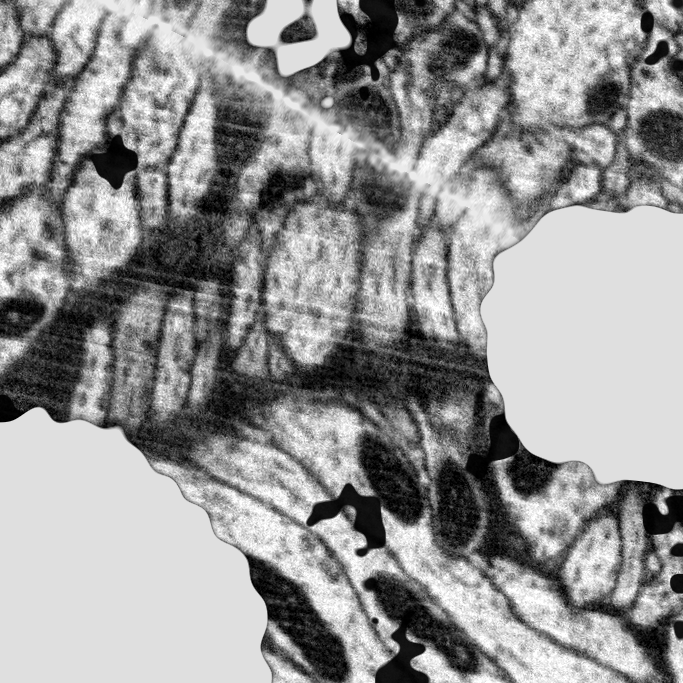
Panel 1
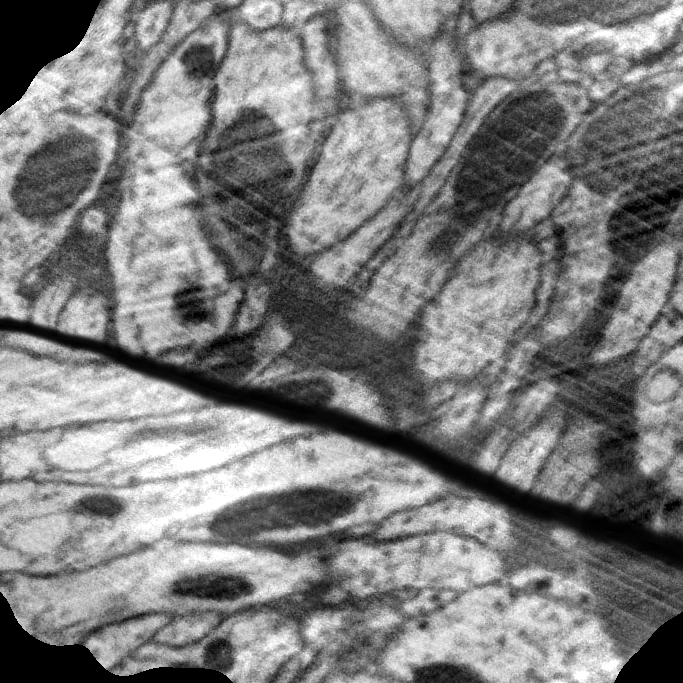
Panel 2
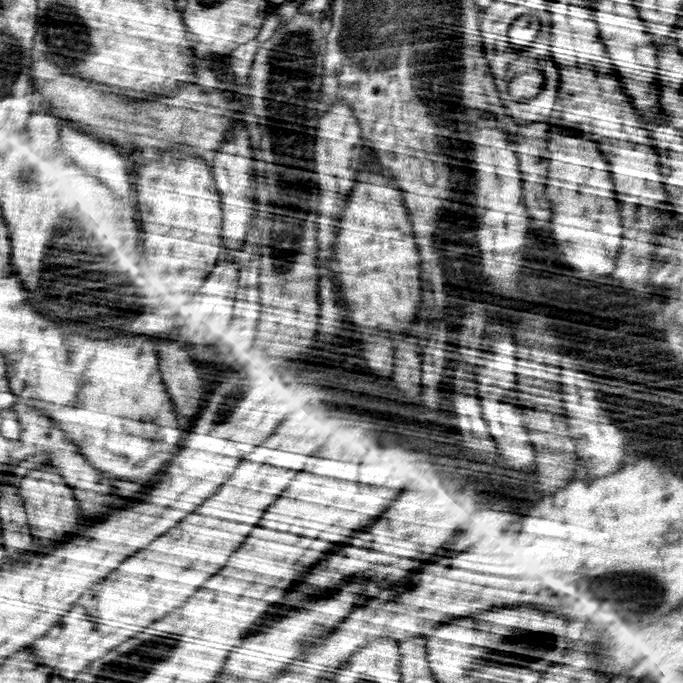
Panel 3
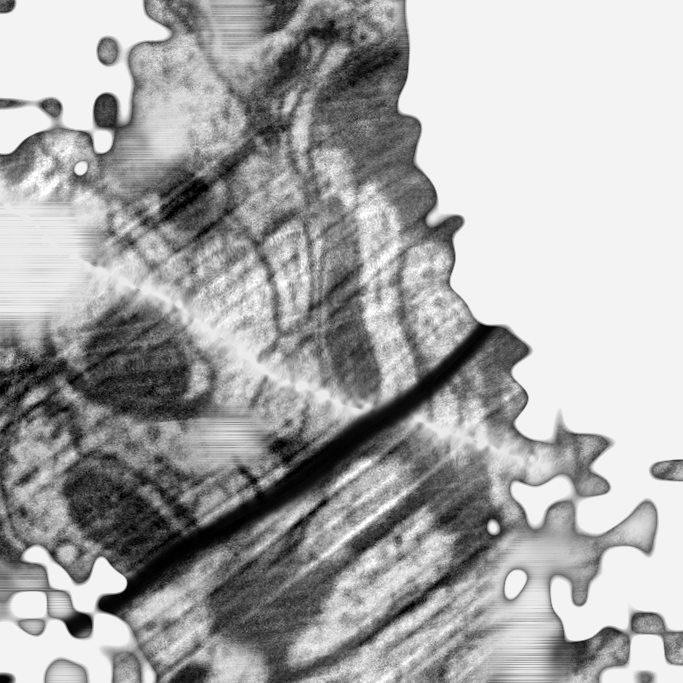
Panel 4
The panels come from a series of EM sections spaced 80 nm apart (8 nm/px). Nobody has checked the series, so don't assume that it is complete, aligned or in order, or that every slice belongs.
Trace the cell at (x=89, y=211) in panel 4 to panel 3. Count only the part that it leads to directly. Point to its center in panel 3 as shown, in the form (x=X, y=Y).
(x=45, y=131)

